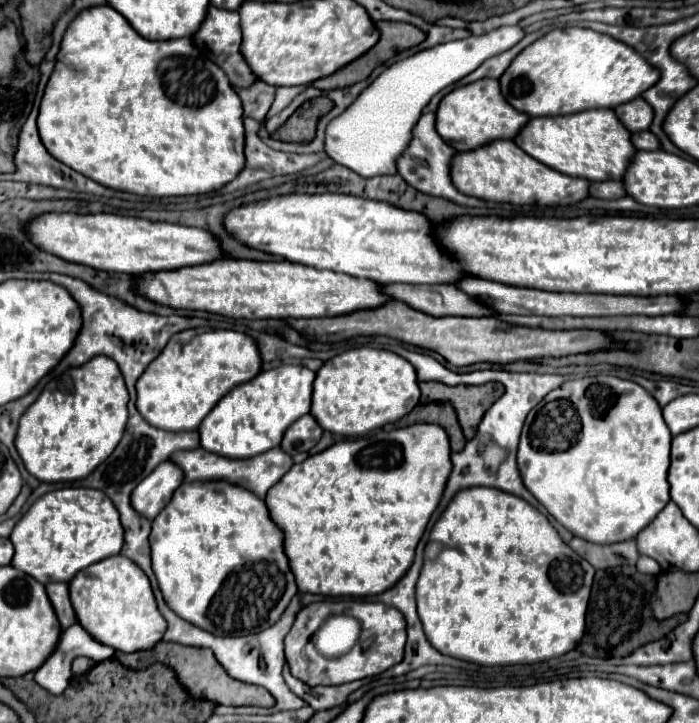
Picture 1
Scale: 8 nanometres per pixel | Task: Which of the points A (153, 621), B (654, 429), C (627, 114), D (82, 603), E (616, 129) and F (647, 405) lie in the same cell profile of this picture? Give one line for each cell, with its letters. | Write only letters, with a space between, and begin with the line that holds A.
A D
B F
C
E

